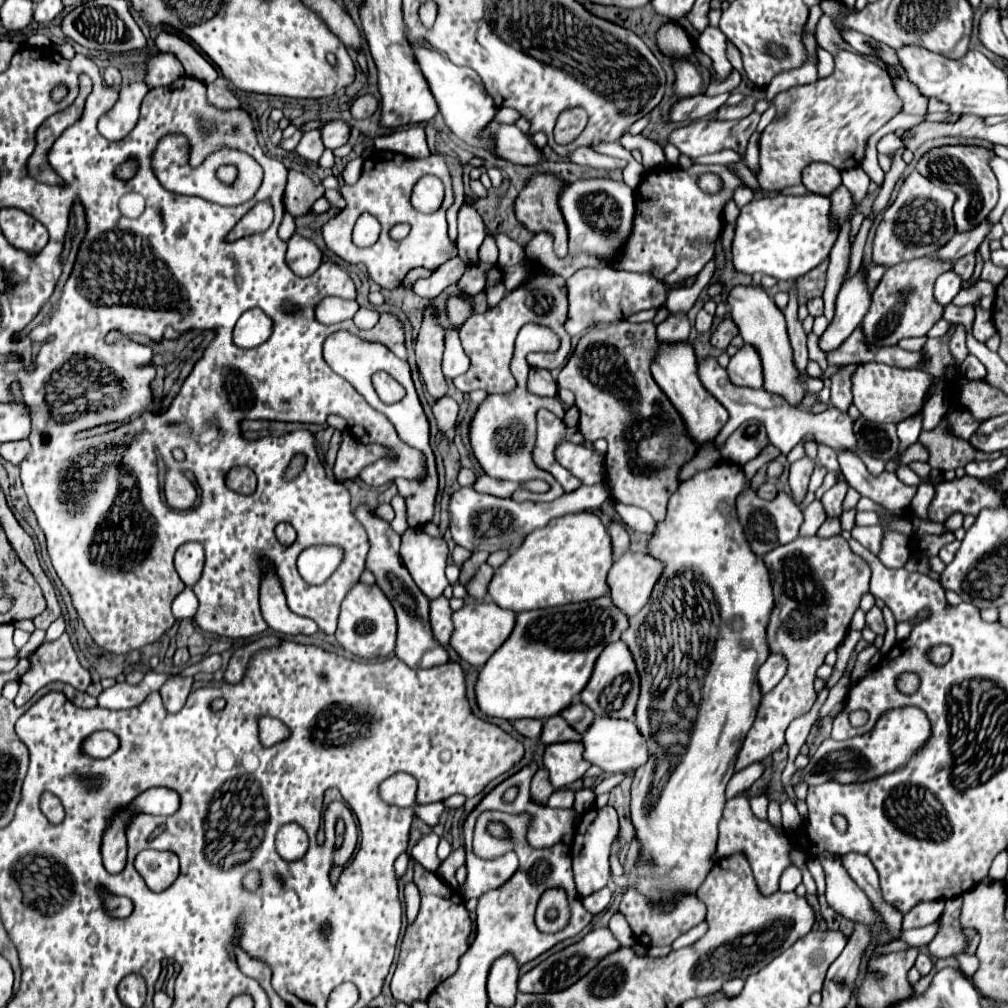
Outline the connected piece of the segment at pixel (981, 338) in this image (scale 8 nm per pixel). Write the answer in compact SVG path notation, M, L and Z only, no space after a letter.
M975 305L975 321L973 321L973 337L979 343L985 343L993 335L993 315L991 311L981 309Z

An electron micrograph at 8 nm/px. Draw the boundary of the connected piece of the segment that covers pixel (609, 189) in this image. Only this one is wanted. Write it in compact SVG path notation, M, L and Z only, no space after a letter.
M599 177L575 181L563 189L559 199L567 229L569 229L569 251L589 251L603 261L611 261L611 253L623 245L627 233L631 233L631 217L635 213L635 191L623 181Z

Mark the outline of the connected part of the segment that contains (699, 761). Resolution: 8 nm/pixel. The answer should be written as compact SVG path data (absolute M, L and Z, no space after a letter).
M729 461L715 463L711 469L695 473L671 495L665 521L657 523L647 541L647 545L681 549L681 573L691 571L713 589L723 627L715 641L715 655L701 689L699 715L691 737L651 735L649 705L653 699L653 677L645 669L641 647L637 645L637 629L645 621L651 603L631 617L629 627L621 633L621 641L631 649L641 675L635 723L649 747L649 761L635 771L631 787L631 819L637 839L641 839L645 847L643 857L653 861L653 865L633 867L627 879L621 877L617 881L627 889L663 889L663 897L673 897L673 891L697 891L713 867L711 853L717 845L717 825L727 801L725 785L735 773L733 765L737 753L759 709L761 687L757 671L771 653L767 647L767 625L775 605L771 579L763 557L757 557L751 551L735 509L735 501L745 487L745 471Z

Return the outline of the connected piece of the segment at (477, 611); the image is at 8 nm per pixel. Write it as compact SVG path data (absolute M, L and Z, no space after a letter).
M471 601L465 603L459 611L455 611L451 615L453 619L453 633L449 639L449 645L459 653L459 657L463 661L467 661L473 667L483 665L483 661L487 661L487 657L491 657L491 653L503 645L507 633L511 633L511 629L515 627L515 613L501 609L499 605L495 605L493 601Z

